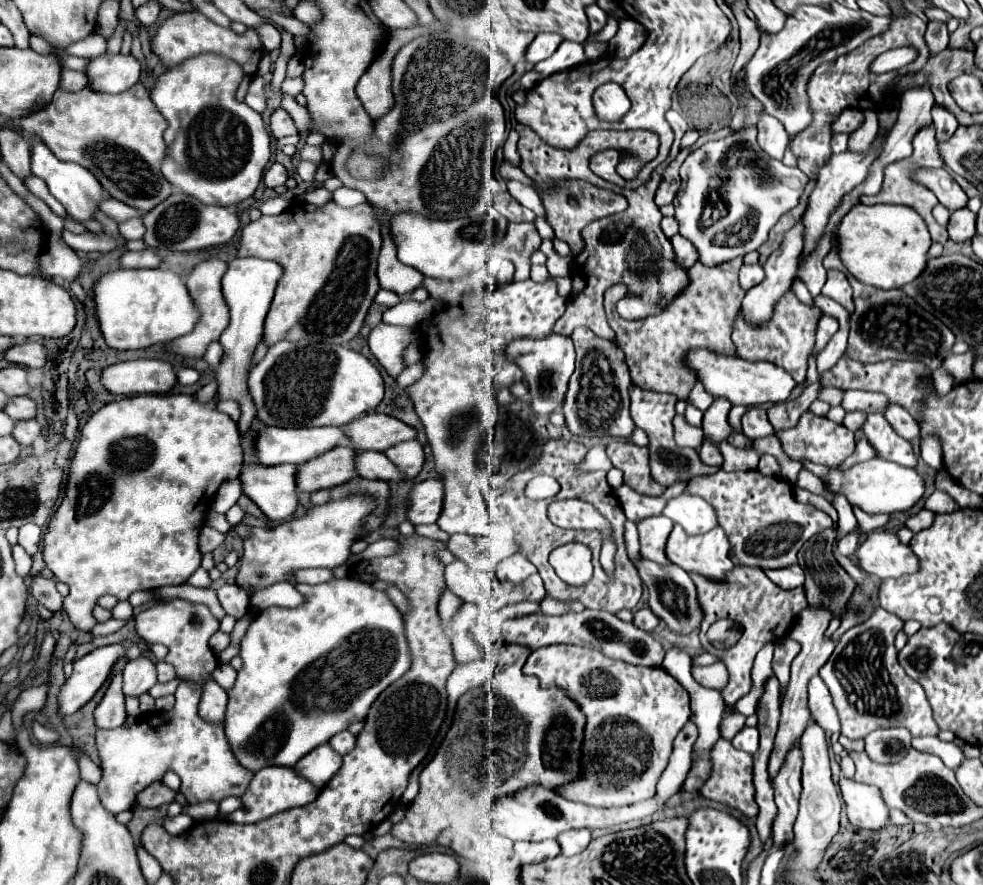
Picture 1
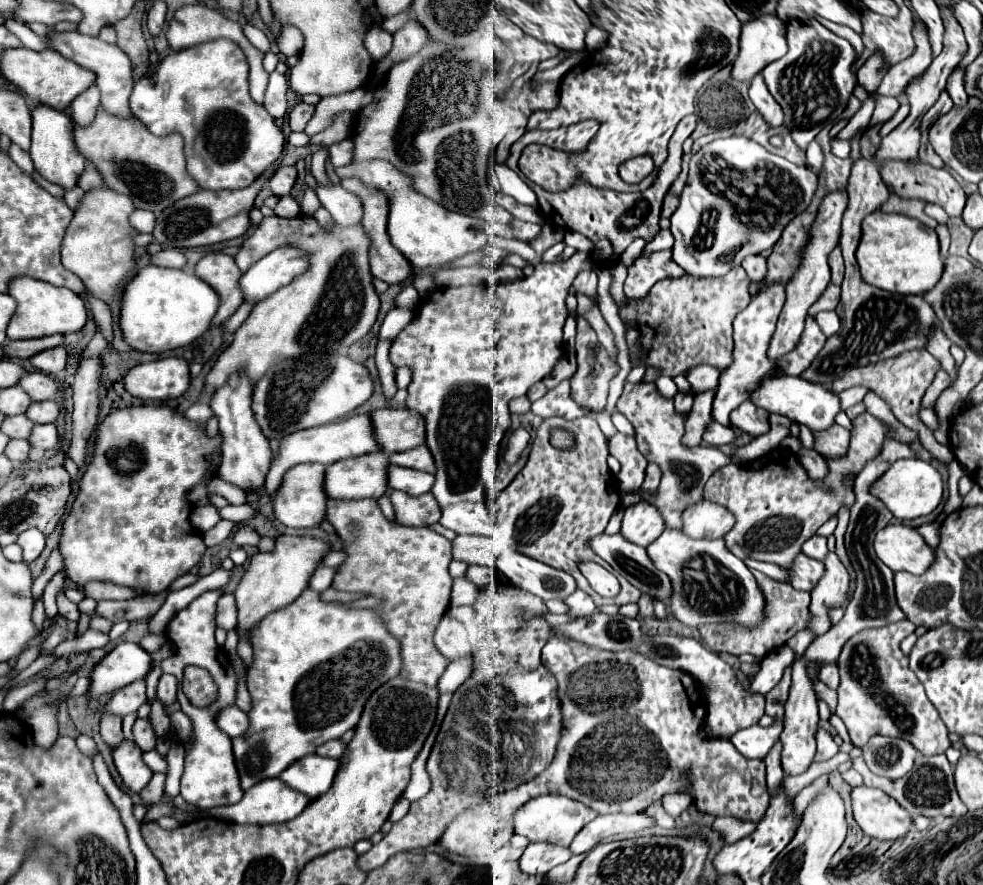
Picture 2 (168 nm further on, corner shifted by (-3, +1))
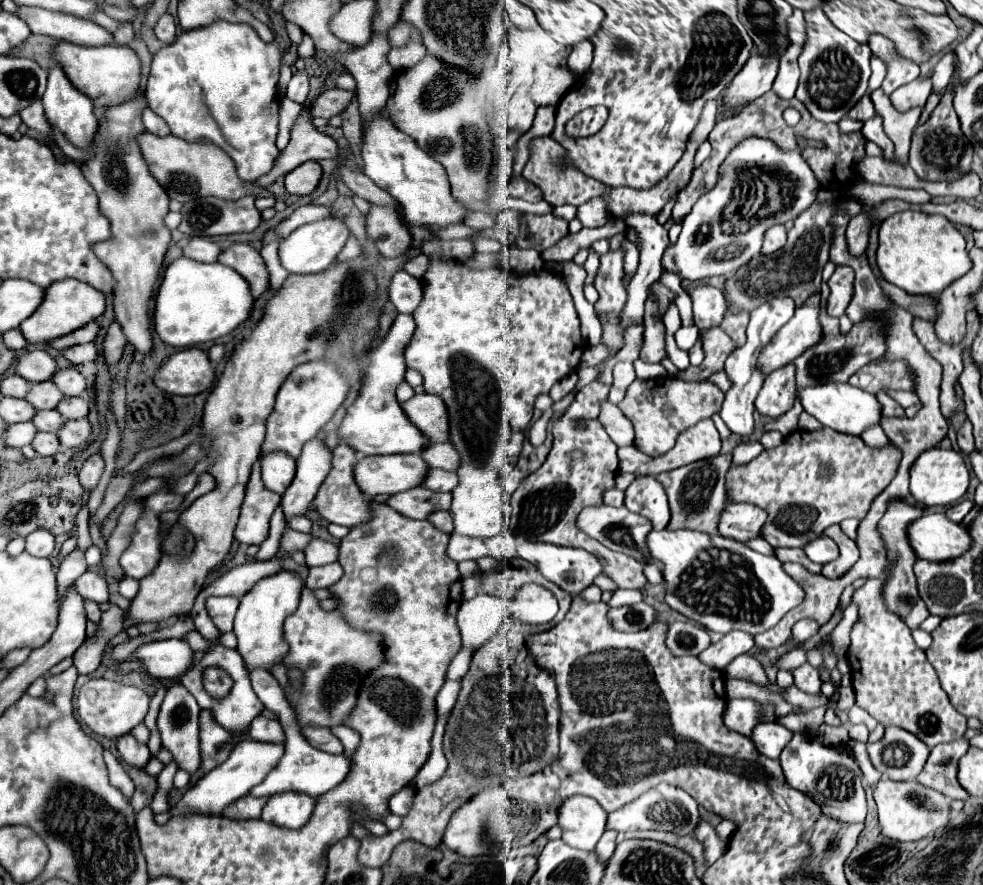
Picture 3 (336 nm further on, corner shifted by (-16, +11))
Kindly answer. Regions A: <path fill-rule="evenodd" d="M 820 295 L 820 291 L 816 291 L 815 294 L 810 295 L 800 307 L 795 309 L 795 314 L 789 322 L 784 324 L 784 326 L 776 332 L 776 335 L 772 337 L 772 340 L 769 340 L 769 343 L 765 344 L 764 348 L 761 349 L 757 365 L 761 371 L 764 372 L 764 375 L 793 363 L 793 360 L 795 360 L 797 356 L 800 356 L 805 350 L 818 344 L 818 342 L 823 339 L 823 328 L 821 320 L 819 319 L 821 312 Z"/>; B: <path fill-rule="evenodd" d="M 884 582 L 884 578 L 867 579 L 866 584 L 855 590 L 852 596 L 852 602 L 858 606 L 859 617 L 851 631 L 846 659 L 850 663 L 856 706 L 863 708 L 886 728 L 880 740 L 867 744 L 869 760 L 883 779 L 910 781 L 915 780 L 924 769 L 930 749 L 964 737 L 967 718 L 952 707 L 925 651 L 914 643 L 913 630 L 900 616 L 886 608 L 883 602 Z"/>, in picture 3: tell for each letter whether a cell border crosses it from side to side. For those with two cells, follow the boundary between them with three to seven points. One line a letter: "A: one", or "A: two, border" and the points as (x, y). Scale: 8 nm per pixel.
A: one
B: two, border (886, 728), (889, 725), (902, 727), (913, 733), (931, 748)

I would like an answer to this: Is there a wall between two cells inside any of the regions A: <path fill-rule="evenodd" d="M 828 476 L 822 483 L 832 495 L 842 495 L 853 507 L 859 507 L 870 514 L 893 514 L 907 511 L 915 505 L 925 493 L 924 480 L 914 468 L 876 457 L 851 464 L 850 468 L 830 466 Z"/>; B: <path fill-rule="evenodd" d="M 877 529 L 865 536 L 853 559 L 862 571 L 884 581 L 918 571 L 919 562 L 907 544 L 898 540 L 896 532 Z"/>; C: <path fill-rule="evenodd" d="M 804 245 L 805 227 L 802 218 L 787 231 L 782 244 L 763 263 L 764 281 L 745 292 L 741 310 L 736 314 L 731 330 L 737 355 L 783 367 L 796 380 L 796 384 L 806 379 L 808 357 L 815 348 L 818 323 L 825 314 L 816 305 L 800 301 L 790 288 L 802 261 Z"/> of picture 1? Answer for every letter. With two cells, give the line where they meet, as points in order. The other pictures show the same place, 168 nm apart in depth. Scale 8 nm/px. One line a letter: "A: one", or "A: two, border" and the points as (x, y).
A: one
B: one
C: two, border (790, 290), (786, 290), (775, 301), (769, 317), (760, 322), (750, 321), (742, 310)

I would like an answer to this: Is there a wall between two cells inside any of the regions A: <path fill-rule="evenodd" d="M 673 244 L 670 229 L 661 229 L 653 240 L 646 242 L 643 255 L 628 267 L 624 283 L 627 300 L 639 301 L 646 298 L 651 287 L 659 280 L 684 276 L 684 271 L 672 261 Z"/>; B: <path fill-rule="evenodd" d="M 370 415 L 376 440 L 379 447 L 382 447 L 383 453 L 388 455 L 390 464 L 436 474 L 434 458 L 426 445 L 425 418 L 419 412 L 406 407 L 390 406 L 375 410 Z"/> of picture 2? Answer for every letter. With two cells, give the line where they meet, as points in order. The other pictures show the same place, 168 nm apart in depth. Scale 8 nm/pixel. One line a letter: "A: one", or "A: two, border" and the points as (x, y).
A: two, border (671, 249), (661, 249), (643, 255)
B: two, border (425, 444), (406, 449), (387, 454)

